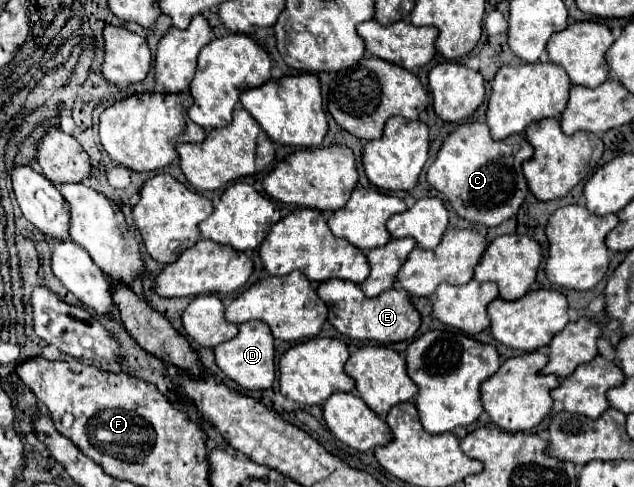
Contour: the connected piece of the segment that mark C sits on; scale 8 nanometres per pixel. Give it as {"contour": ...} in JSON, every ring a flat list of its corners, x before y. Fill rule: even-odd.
{"contour":[[463,123,443,141,435,163,427,171,427,181,447,197,461,219,485,227,497,227,517,213,529,191,521,165,531,155,533,149,523,135,493,141,485,123]]}

